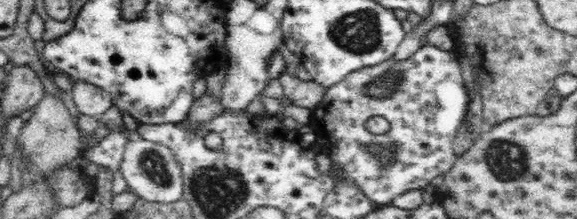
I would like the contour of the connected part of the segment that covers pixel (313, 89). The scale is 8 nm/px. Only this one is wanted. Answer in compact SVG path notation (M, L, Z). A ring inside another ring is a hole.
M283 73L279 75L279 81L283 86L286 99L292 105L311 109L327 99L327 88L315 81L303 83L299 79Z

